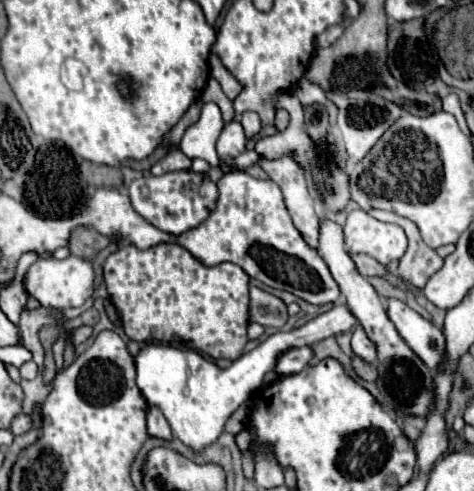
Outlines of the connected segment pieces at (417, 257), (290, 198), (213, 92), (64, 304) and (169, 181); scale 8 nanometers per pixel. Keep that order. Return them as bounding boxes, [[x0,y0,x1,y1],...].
[[368,210,444,290],[260,156,320,248],[202,78,234,122],[24,256,94,310],[128,172,218,234]]

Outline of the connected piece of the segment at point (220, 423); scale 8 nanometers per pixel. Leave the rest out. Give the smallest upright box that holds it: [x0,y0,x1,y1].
[134,304,356,450]

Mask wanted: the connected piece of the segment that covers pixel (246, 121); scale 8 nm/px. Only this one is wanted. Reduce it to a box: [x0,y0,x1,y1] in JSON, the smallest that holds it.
[240,112,262,138]

